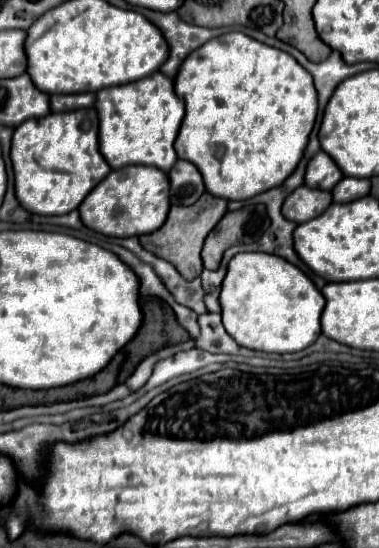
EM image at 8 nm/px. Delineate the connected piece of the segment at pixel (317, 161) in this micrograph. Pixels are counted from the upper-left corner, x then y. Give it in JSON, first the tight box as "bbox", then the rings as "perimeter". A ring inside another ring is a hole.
{"bbox":[305,151,343,191],"perimeter":[[[319,151],[317,155],[313,155],[309,159],[307,171],[305,171],[305,185],[307,187],[331,191],[341,179],[343,179],[341,169],[335,165],[335,161],[331,157],[327,157],[327,153]]]}

